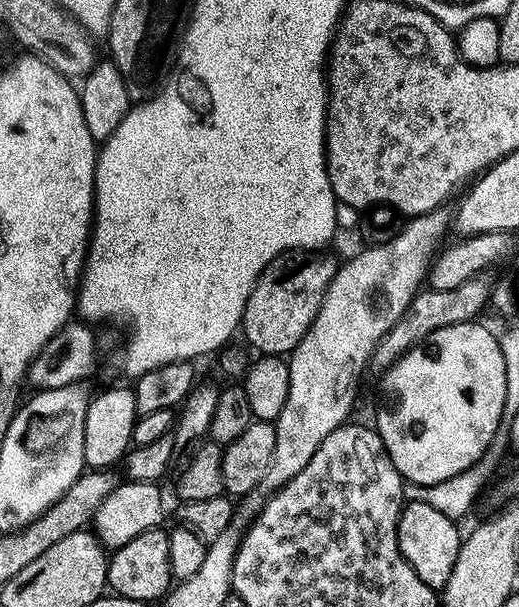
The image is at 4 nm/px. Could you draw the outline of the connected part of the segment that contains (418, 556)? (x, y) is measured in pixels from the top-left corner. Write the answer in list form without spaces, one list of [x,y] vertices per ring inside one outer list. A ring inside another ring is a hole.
[[[412,499],[399,511],[397,523],[397,543],[399,554],[403,560],[417,571],[417,575],[428,587],[442,591],[445,583],[449,583],[449,575],[453,575],[453,563],[457,563],[457,551],[461,544],[461,532],[456,522],[449,515],[441,515],[437,507],[429,507],[429,503]]]

